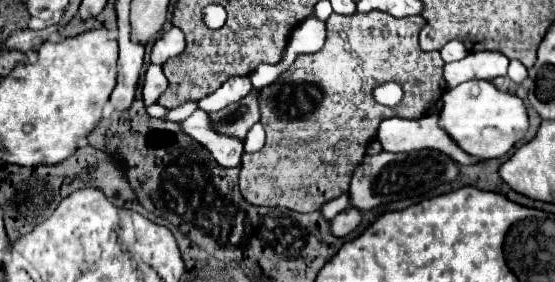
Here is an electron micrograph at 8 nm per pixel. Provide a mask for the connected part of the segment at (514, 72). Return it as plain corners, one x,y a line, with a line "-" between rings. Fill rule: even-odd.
511,60
511,62
509,62
509,72
507,72
507,76
509,76
513,82
521,84
521,82
527,78
527,68
525,68
519,60

